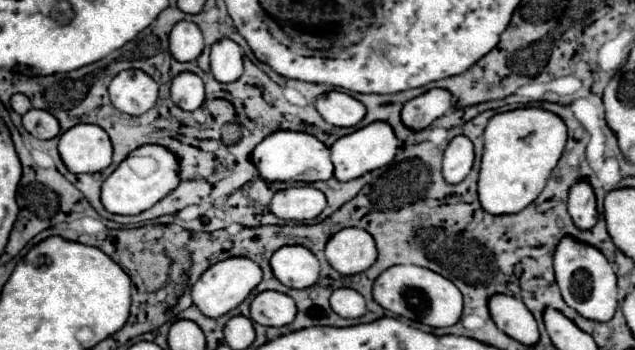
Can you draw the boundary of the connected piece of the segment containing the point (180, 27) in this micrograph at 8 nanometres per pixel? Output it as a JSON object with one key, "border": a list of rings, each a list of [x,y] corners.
{"border":[[[179,21],[169,33],[169,49],[177,61],[193,61],[203,51],[203,35],[191,21]]]}

